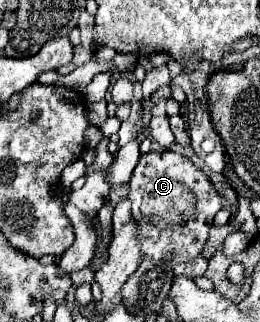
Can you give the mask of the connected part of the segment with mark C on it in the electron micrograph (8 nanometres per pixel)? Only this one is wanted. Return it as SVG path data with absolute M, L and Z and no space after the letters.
M170 149L140 155L128 187L132 219L140 229L142 253L150 261L166 261L170 267L200 257L214 215L222 209L222 197L210 177L188 157Z

